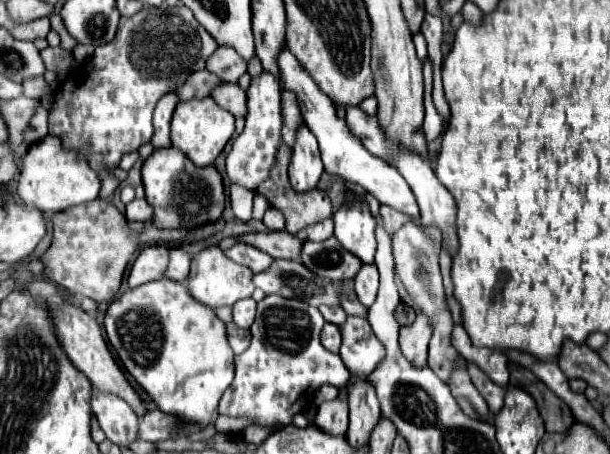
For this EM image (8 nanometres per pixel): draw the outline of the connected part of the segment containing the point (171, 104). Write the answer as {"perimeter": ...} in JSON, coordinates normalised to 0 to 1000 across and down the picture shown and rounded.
{"perimeter":[[[277,205],[270,214],[264,214],[264,222],[254,236],[254,253],[251,253],[251,275],[254,275],[254,297],[248,306],[251,324],[277,324],[280,306],[277,306],[277,271],[284,258],[284,244],[290,236],[293,218],[290,205]]]}

